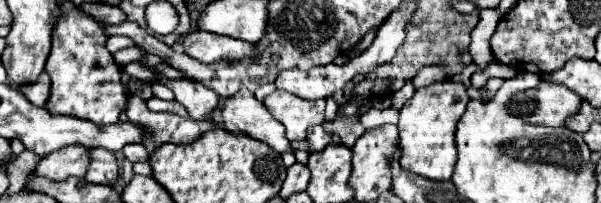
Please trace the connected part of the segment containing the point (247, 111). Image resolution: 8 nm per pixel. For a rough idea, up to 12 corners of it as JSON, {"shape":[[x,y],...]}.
{"shape":[[247,88],[225,100],[225,130],[291,152],[279,124]]}

